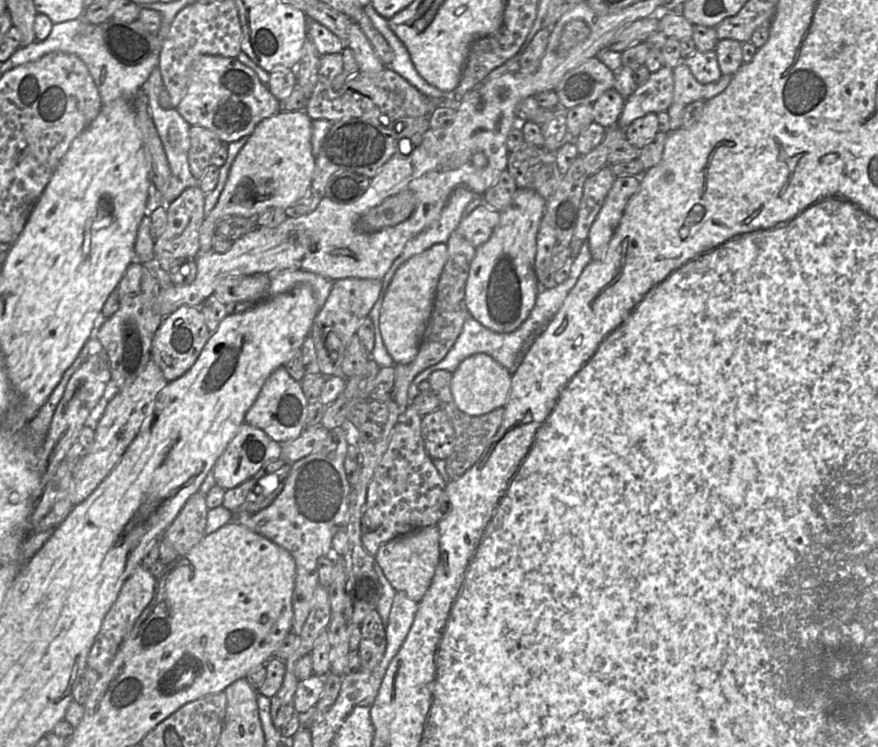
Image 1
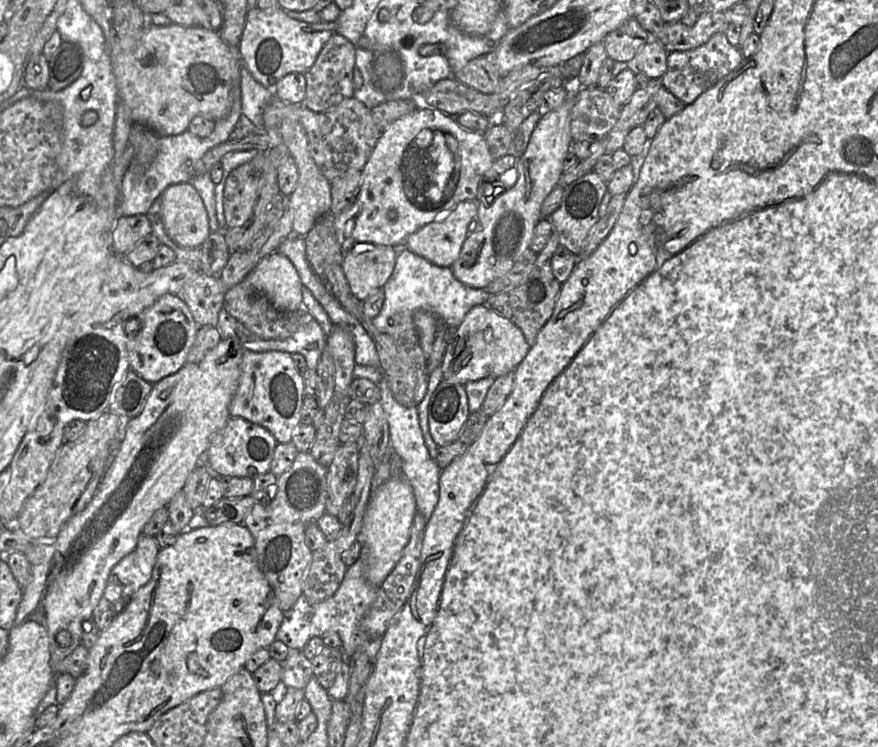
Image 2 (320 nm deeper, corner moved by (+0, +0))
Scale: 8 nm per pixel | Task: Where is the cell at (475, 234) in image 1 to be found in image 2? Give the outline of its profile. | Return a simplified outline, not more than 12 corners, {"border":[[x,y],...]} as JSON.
{"border":[[460,202],[410,234],[404,244],[437,266],[451,267],[477,213]]}

